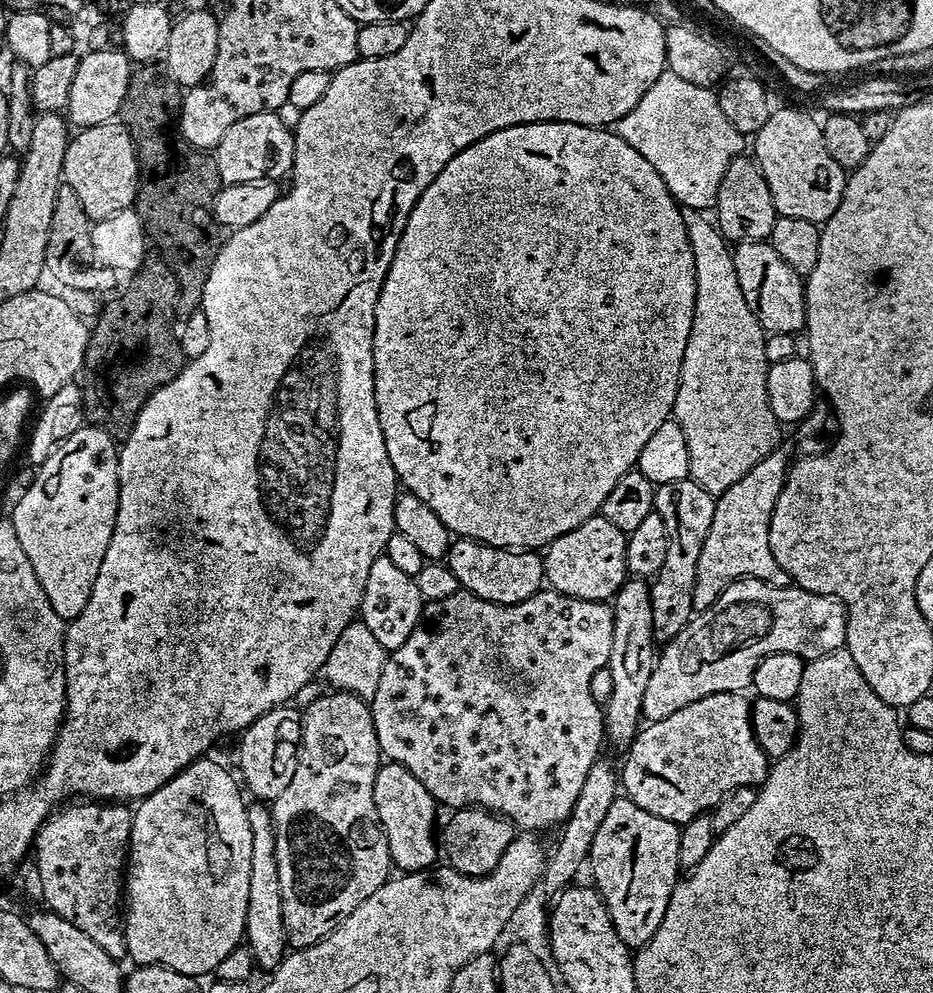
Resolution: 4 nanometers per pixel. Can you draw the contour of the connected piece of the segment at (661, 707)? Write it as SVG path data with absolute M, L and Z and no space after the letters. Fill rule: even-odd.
M735 580L722 590L714 606L704 612L696 612L688 625L659 649L642 697L643 719L651 722L670 718L674 710L682 710L682 706L690 706L690 702L698 702L698 698L706 698L710 694L744 692L751 685L754 670L764 656L785 652L798 654L810 661L841 651L845 647L847 625L847 611L835 596L814 594L795 586L779 588L761 580Z

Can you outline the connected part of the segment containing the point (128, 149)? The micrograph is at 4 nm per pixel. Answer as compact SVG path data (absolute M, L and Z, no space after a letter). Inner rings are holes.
M109 122L79 129L68 142L63 183L78 194L82 210L86 210L88 219L93 222L133 207L136 186L140 183L140 167L136 161L136 147L123 123Z

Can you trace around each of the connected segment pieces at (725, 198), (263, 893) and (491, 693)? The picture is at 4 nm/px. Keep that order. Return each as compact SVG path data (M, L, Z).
M748 154L734 157L730 166L726 166L726 174L722 174L722 186L718 186L714 209L715 223L725 240L768 240L777 215L774 198L770 198L770 186L766 186L766 178L759 164Z
M267 803L248 804L252 853L250 854L250 898L246 904L244 934L246 947L252 952L261 969L276 969L286 955L288 935L282 918L282 882L278 882L278 858L276 857L276 831L272 829L272 809Z
M541 590L517 604L495 604L483 600L473 592L458 591L450 598L425 603L420 625L402 642L402 646L387 653L382 666L382 678L378 678L378 690L370 701L372 721L378 738L381 757L385 761L401 764L430 790L437 805L458 808L479 808L494 812L513 824L521 833L541 834L547 828L559 829L574 810L582 784L590 766L601 755L600 743L605 743L604 711L594 694L590 694L590 680L598 670L608 667L611 647L614 643L614 612L611 603L602 600L574 598L561 592Z

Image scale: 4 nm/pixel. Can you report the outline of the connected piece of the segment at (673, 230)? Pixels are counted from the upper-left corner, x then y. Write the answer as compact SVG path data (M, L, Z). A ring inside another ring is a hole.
M546 122L545 124L519 124L498 130L462 150L446 166L442 166L442 174L422 190L414 210L410 210L410 218L398 238L398 246L394 250L394 258L390 262L390 270L382 282L382 290L378 294L378 306L374 314L374 398L378 406L378 422L382 422L382 436L386 438L386 452L390 454L390 462L396 471L397 481L407 491L413 492L442 522L453 537L465 540L476 540L480 544L489 544L495 548L511 548L513 550L544 550L562 534L582 526L591 516L603 509L610 490L622 478L622 474L636 468L638 454L642 454L642 446L672 416L672 407L678 394L678 382L682 370L682 358L686 354L686 342L690 342L690 326L694 322L694 302L696 301L696 282L694 280L694 250L690 250L690 242L686 238L686 222L684 214L676 199L670 194L666 182L662 182L662 174L630 146L614 130L607 127L591 128L570 122Z

